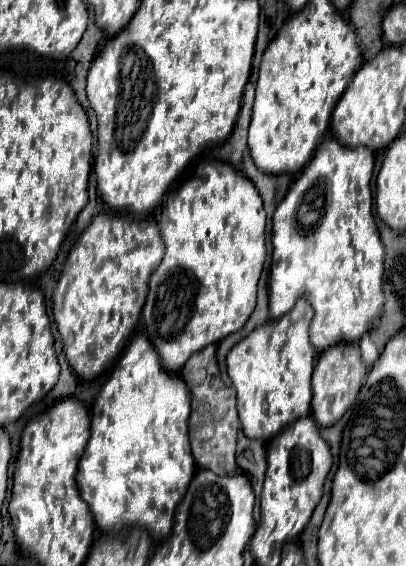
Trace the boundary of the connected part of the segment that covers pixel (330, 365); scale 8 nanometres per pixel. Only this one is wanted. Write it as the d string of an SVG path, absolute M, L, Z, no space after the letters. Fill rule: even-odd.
M337 344L329 350L325 350L315 364L313 370L313 380L311 380L311 390L313 390L313 400L311 400L311 414L315 418L315 424L319 428L329 428L335 422L341 420L341 416L349 410L349 406L355 402L359 388L365 380L365 366L359 356L359 346L357 344Z

